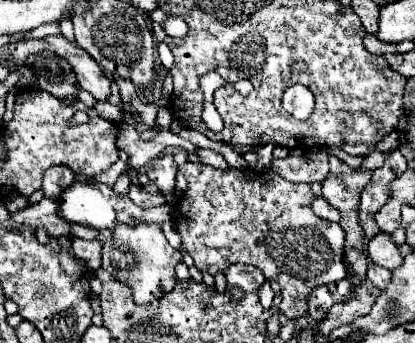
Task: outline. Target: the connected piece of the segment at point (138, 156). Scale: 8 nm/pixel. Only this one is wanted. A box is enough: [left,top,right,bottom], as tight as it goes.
[118,123,198,169]

